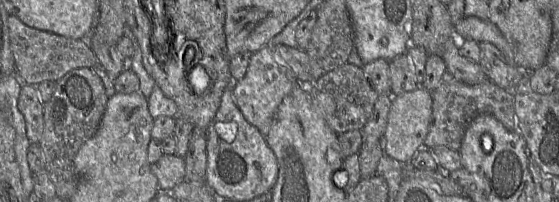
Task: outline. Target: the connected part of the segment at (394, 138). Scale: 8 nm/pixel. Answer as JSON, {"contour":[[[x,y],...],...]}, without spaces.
{"contour":[[[423,87],[392,97],[387,126],[382,138],[384,154],[408,165],[418,150],[424,148],[424,140],[432,122],[432,93]]]}

